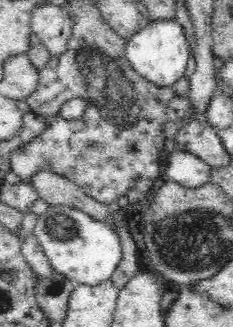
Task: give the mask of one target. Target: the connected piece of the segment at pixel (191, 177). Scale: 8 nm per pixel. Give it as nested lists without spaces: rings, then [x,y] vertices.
[[[173,152],[167,156],[165,178],[185,188],[199,188],[211,182],[211,166],[189,152]]]

